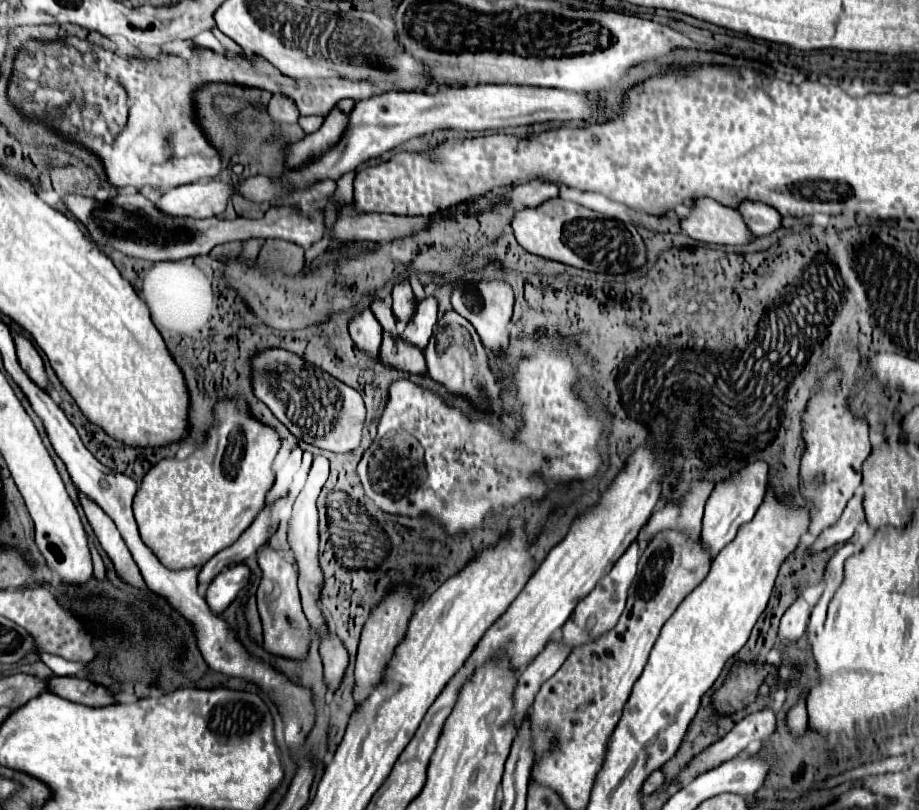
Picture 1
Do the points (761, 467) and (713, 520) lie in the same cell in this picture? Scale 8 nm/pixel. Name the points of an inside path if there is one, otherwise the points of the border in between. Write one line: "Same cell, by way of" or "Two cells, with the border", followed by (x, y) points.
Same cell, by way of (730, 487)

